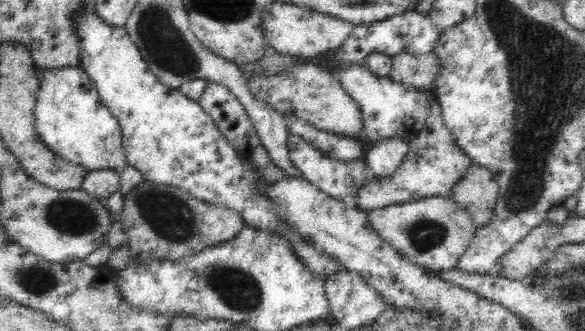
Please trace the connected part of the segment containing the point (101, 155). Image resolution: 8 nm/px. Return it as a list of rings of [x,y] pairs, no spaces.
[[[63,67],[49,70],[38,70],[38,89],[34,106],[34,126],[39,140],[48,149],[66,161],[78,164],[86,172],[111,169],[120,171],[127,165],[127,155],[123,148],[122,132],[119,122],[111,110],[99,99],[99,93],[93,88],[89,75],[83,68]]]

